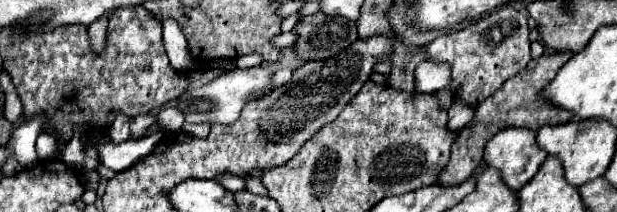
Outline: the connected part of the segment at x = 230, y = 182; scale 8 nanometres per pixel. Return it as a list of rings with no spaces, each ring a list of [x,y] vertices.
[[[225,174],[223,178],[219,176],[219,178],[217,178],[217,182],[219,182],[219,184],[225,184],[225,188],[227,188],[227,190],[231,190],[231,192],[246,190],[243,178],[237,178],[237,176],[231,176],[231,174],[229,174],[229,176]]]

